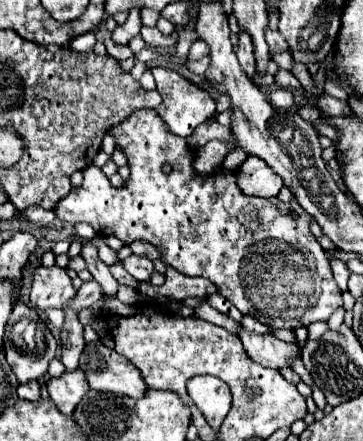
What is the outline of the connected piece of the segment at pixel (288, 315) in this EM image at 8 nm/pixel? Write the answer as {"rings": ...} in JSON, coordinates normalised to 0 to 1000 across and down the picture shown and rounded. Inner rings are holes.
{"rings":[[[375,252],[375,256],[369,256],[364,265],[353,265],[342,279],[320,283],[303,302],[314,302],[320,329],[336,333],[336,342],[342,342],[347,356],[353,356],[358,401],[353,401],[353,410],[342,415],[336,429],[320,429],[320,442],[298,447],[303,456],[270,460],[270,465],[264,465],[264,460],[231,460],[231,442],[220,442],[220,447],[209,447],[209,451],[226,451],[226,460],[204,456],[204,474],[198,474],[198,483],[215,488],[226,501],[248,501],[248,510],[264,519],[264,528],[270,528],[275,537],[287,537],[287,533],[314,533],[314,537],[325,537],[342,556],[358,556],[358,551],[369,551],[369,546],[402,546],[402,551],[430,556],[430,560],[446,569],[446,574],[441,574],[441,587],[446,587],[457,601],[479,605],[479,610],[485,610],[490,619],[501,619],[501,624],[518,624],[518,628],[562,628],[562,633],[584,637],[584,642],[595,646],[601,664],[617,669],[623,678],[634,678],[672,714],[689,714],[689,719],[711,723],[716,732],[738,737],[744,746],[804,746],[804,751],[810,751],[810,746],[821,746],[821,741],[848,741],[848,737],[865,732],[865,728],[904,728],[904,719],[909,719],[931,696],[942,696],[942,669],[937,669],[937,655],[931,655],[931,646],[926,646],[926,637],[920,637],[920,628],[915,628],[909,592],[904,592],[893,565],[882,560],[882,551],[871,546],[871,537],[854,528],[854,506],[860,506],[865,497],[860,497],[848,483],[837,483],[837,478],[826,474],[826,465],[821,465],[810,451],[804,451],[799,460],[777,460],[766,447],[760,447],[760,451],[683,451],[683,447],[661,442],[661,429],[650,424],[650,392],[639,392],[639,388],[612,388],[612,392],[595,392],[595,397],[579,397],[579,401],[551,401],[551,397],[540,397],[540,392],[529,388],[529,351],[534,351],[534,347],[518,338],[518,329],[512,329],[507,315],[485,315],[485,306],[463,306],[463,288],[452,288],[452,279],[441,279],[441,270],[430,270],[430,252]],[[452,370],[468,370],[468,374],[474,374],[474,388],[468,388],[468,392],[452,392],[452,388],[446,388]],[[782,551],[788,551],[799,565],[777,565]]]}

